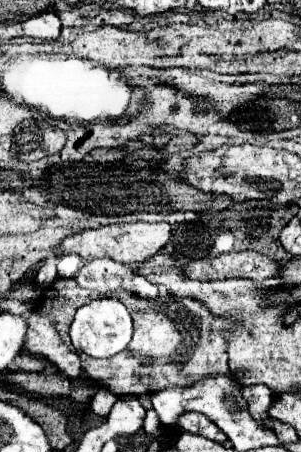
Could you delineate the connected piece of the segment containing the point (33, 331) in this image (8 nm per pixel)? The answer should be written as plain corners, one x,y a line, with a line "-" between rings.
28,314
26,318
28,330
24,336
24,348
28,348
30,354
40,354
54,362
60,372
64,372
70,378
76,378
80,374
80,358
68,350
68,346
60,340
54,324
48,316
40,314

